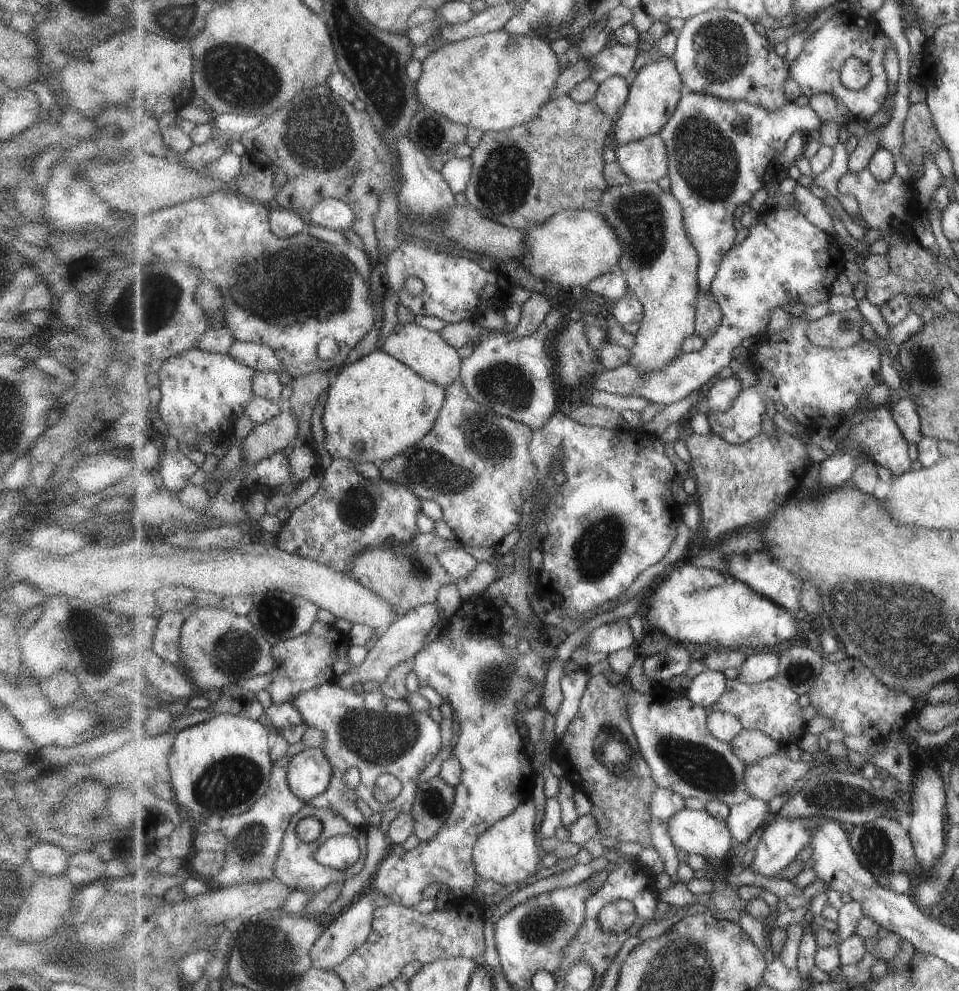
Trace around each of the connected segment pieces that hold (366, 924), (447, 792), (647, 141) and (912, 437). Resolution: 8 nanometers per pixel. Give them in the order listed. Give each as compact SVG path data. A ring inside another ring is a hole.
M369 888L369 893L363 893L358 899L351 904L347 911L336 918L334 923L325 927L326 933L319 938L318 942L311 948L310 956L312 959L312 966L324 970L334 970L343 964L349 956L355 953L363 944L366 943L367 936L371 935L373 929L373 918L375 918L375 902L374 896L378 893L377 888Z
M441 776L418 784L412 805L414 834L420 839L431 840L449 819L456 790Z
M660 133L620 146L616 152L616 162L635 181L657 182L668 176L669 150Z
M896 398L891 405L891 412L894 421L898 423L899 429L903 432L905 439L910 444L919 445L924 438L921 434L921 420L919 416L919 406L915 400L910 398Z

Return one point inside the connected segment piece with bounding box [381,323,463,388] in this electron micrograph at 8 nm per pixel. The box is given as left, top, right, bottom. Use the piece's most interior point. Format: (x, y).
(427, 353)

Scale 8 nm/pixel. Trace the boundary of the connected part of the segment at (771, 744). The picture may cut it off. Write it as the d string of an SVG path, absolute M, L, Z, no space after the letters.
M744 729L730 744L734 748L734 754L746 765L783 752L777 740L756 729Z

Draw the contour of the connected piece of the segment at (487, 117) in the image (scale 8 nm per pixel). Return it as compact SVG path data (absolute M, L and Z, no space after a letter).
M497 30L488 34L477 35L471 38L461 40L459 42L445 43L442 47L432 51L422 62L423 74L421 78L417 80L417 97L422 106L443 114L446 118L449 118L451 122L461 125L480 129L485 131L505 131L514 129L515 126L521 126L525 122L529 122L534 118L537 118L545 106L551 99L554 98L555 89L558 88L559 78L562 76L561 68L559 68L559 58L557 58L557 52L553 50L551 46L552 37L547 37L540 34L530 35L513 35L507 30Z

